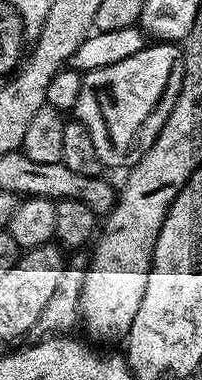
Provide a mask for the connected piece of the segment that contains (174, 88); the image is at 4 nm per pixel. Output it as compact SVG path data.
M148 43L137 55L109 67L83 73L81 95L77 95L74 116L97 146L97 155L108 170L130 170L153 147L169 111L177 103L183 82L184 50L175 43Z

